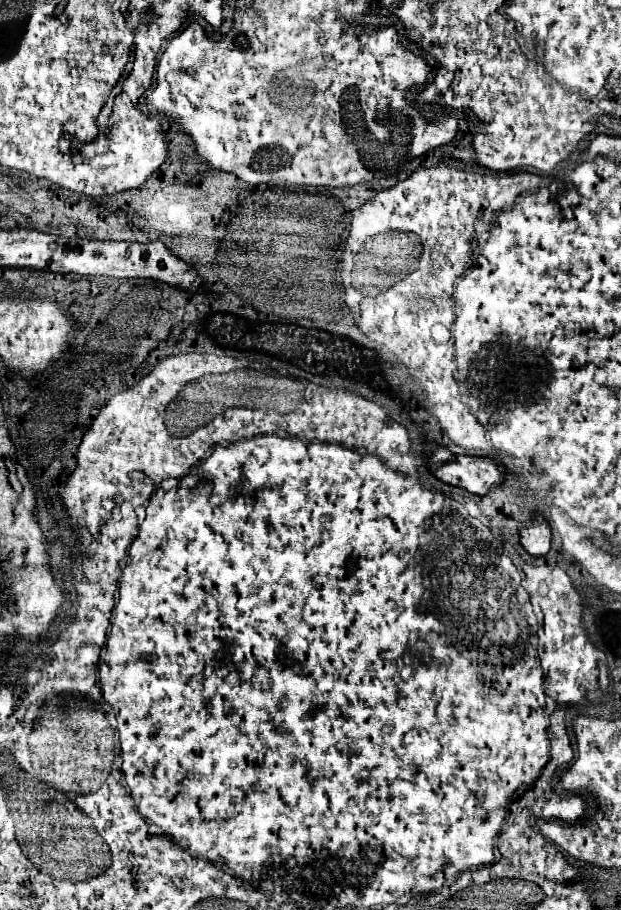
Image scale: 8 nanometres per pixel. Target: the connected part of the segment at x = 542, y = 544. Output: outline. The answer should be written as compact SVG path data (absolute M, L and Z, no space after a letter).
M538 518L534 524L520 530L520 544L532 556L544 556L550 550L550 528L544 518Z

